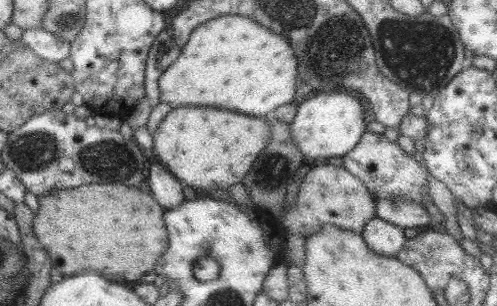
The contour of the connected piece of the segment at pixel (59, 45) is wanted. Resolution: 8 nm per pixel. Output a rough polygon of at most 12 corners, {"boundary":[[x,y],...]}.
{"boundary":[[42,27],[23,30],[20,41],[37,57],[62,62],[71,42]]}

